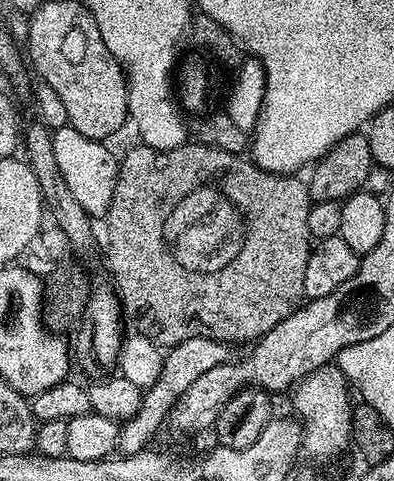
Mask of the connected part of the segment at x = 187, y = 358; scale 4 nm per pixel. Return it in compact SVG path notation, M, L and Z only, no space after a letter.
M203 337L184 339L184 343L169 346L168 352L162 358L160 379L153 387L143 392L140 411L129 421L121 422L118 431L117 452L123 457L147 452L153 446L150 444L153 443L154 436L169 422L170 413L180 399L180 395L184 395L184 391L188 391L188 387L192 387L192 383L196 383L196 379L200 379L200 375L204 375L204 371L217 365L227 364L231 360L230 349L231 346L225 341L204 339Z

